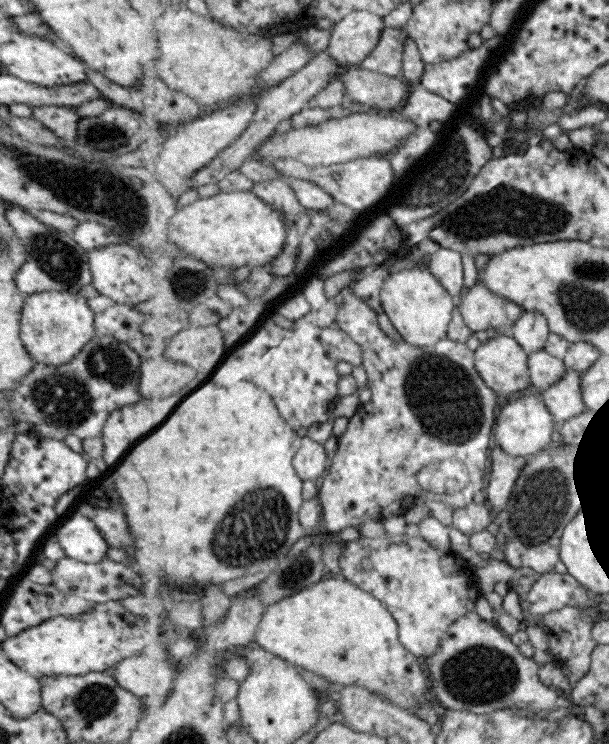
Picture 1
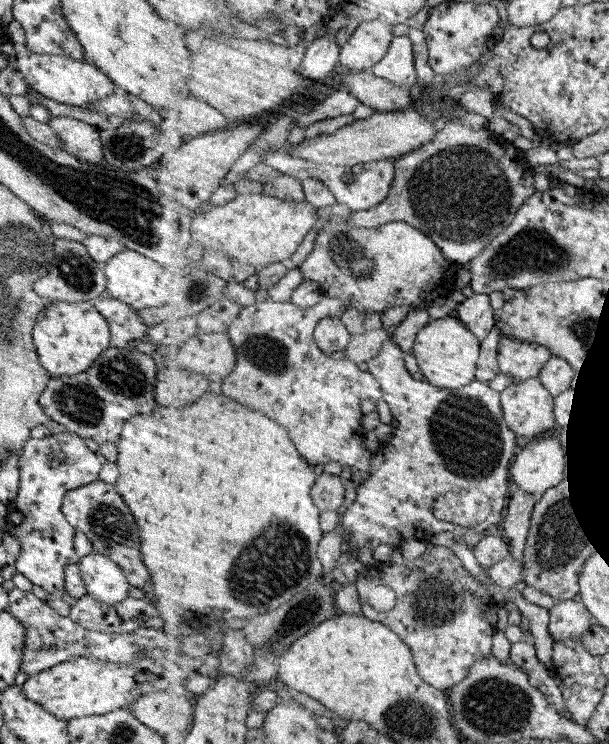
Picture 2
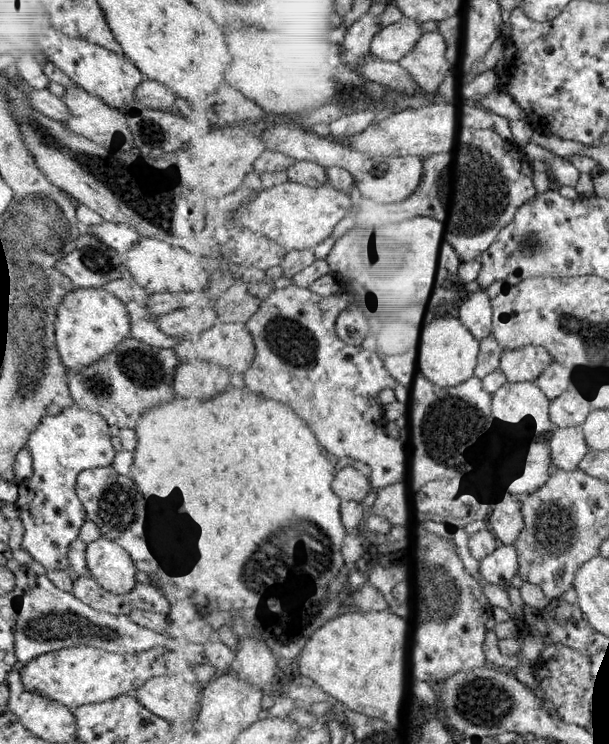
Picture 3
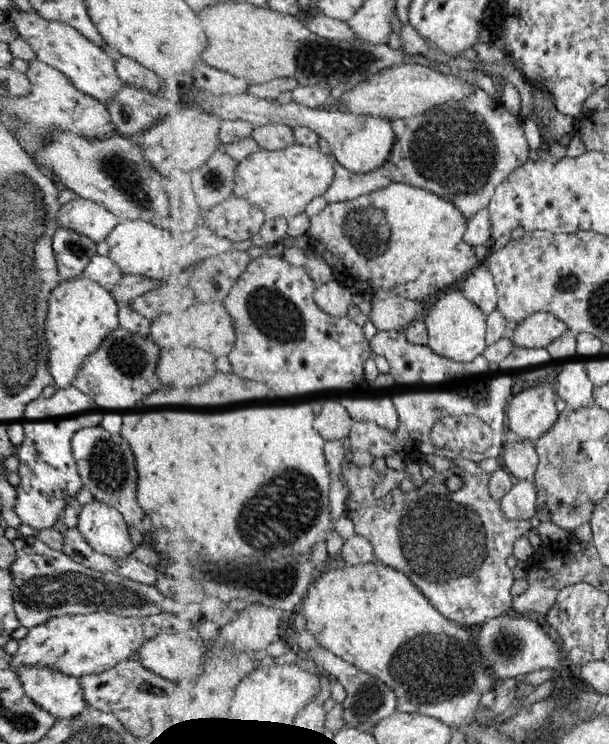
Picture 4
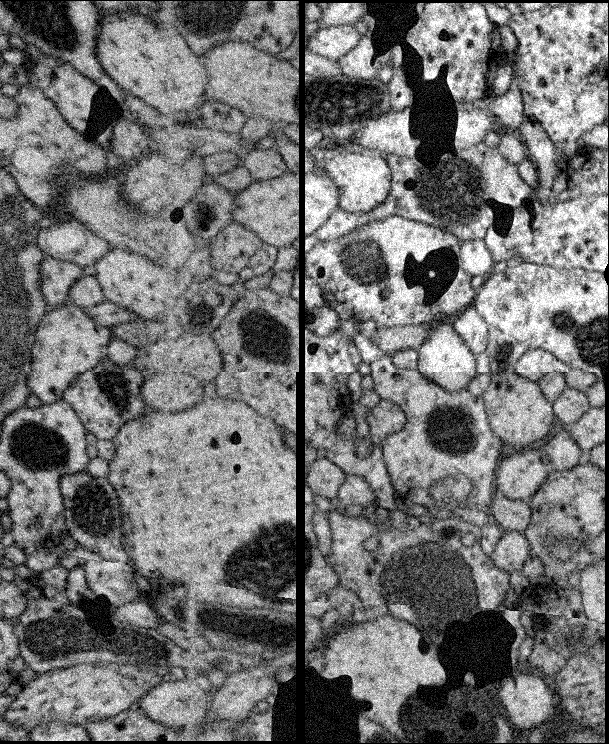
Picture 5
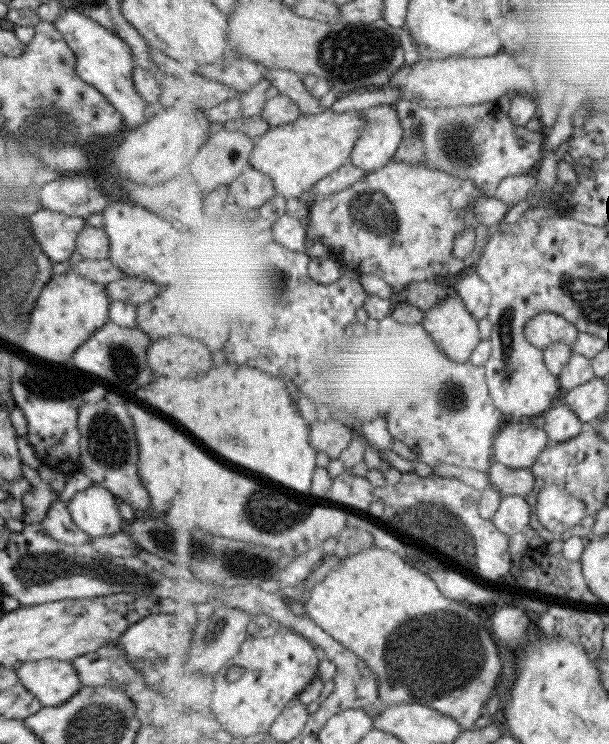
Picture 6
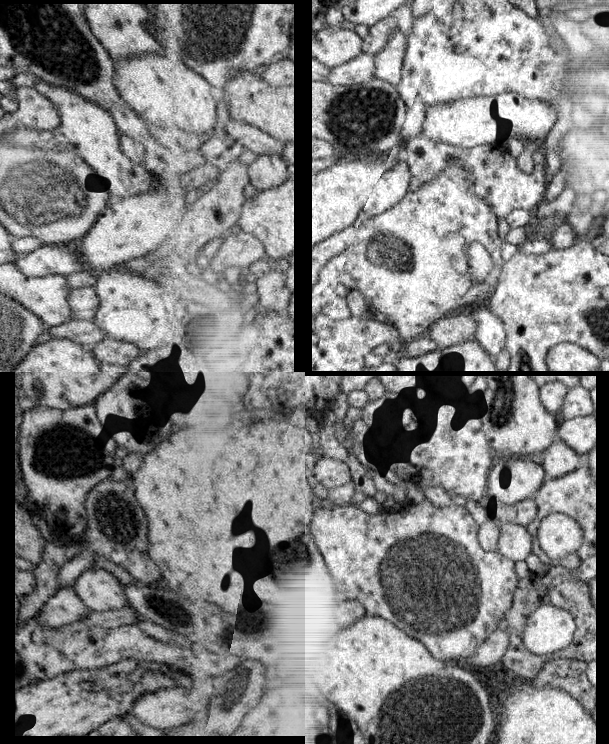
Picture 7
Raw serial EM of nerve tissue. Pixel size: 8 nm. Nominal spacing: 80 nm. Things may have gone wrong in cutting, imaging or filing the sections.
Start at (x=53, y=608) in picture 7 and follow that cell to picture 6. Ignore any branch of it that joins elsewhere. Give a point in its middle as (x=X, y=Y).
(x=57, y=523)

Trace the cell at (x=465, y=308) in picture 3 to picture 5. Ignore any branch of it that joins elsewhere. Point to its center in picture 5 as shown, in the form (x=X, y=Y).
(x=472, y=325)

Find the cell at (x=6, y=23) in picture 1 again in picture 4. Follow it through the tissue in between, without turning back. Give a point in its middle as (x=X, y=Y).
(x=91, y=70)

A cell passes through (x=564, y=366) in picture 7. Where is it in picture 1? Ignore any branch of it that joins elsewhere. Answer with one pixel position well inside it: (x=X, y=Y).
(x=484, y=311)

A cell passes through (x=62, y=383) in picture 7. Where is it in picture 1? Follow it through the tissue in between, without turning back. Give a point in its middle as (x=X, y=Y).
(x=53, y=327)

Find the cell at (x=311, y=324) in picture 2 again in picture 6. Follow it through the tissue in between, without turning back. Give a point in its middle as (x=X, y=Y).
(x=280, y=319)

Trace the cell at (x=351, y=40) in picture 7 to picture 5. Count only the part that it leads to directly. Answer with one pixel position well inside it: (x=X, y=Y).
(x=336, y=42)

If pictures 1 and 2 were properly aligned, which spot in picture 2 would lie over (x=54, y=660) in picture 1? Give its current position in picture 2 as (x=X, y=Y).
(x=77, y=695)

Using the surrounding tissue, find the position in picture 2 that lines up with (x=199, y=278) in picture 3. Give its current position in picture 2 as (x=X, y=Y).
(x=174, y=292)

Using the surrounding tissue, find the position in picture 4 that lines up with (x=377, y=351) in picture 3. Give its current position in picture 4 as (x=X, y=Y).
(x=363, y=327)

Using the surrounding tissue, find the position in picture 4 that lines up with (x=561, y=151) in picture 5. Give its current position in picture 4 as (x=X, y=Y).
(x=561, y=110)

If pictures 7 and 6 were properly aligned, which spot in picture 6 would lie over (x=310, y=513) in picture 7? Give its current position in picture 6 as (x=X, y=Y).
(x=306, y=480)

